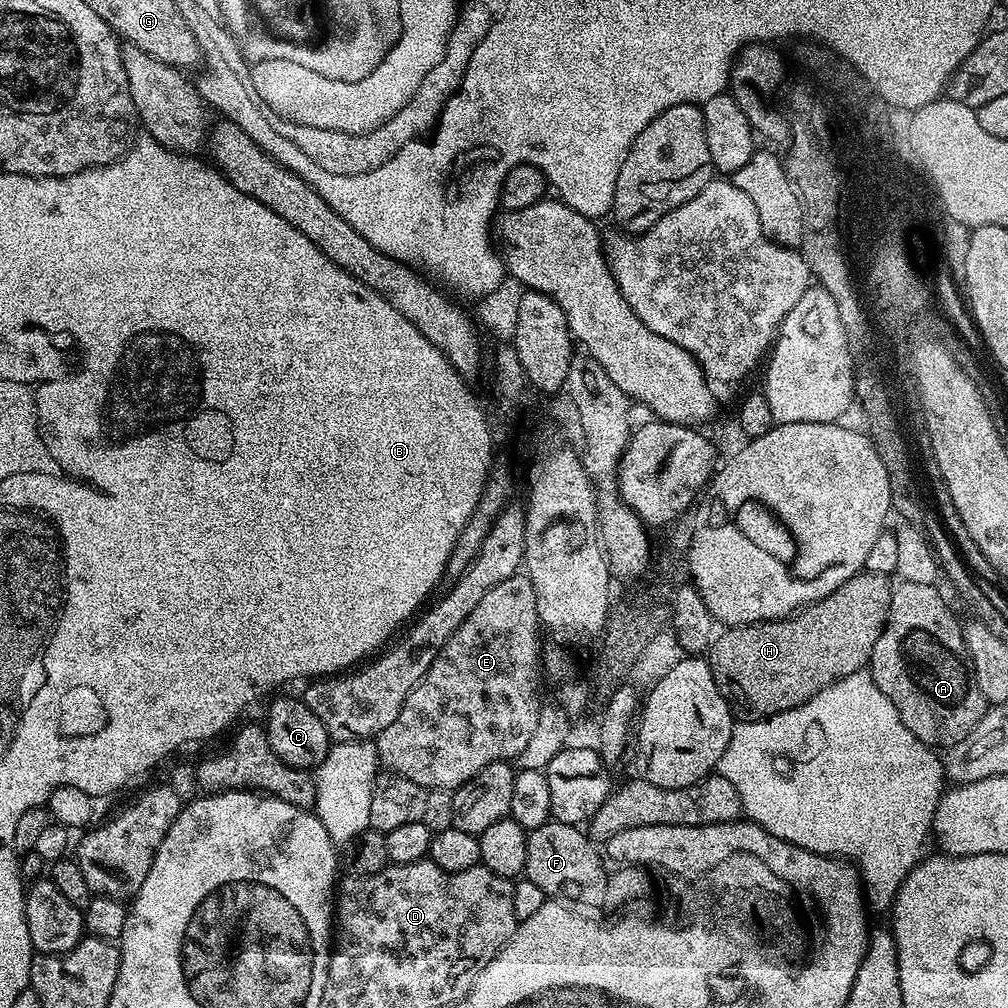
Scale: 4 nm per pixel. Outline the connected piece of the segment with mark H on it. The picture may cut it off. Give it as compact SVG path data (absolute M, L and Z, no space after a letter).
M861 570L852 576L844 585L838 586L830 594L812 604L805 604L799 611L795 611L791 616L782 617L780 619L762 621L748 625L738 625L736 627L725 627L724 633L717 635L712 643L706 649L706 659L710 670L714 674L714 682L718 686L718 690L722 694L722 698L726 698L728 708L731 710L733 717L737 721L747 722L749 720L766 720L769 716L785 712L791 708L797 708L805 704L811 696L818 694L826 686L834 683L835 680L849 676L854 672L859 672L872 659L872 651L874 650L874 642L878 642L878 638L884 629L884 621L888 618L888 607L892 601L893 585L888 584L889 577L882 573Z

